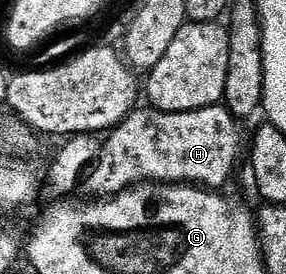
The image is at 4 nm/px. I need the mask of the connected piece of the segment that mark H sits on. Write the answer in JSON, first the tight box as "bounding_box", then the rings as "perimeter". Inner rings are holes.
{"bounding_box":[85,107,243,199],"perimeter":[[[212,107],[210,109],[202,109],[201,111],[195,111],[193,113],[157,113],[154,111],[146,111],[147,113],[139,113],[140,111],[132,112],[130,117],[127,117],[121,124],[115,126],[106,134],[105,140],[102,142],[100,151],[97,158],[95,158],[93,164],[90,166],[89,172],[85,177],[85,184],[87,183],[87,189],[92,194],[90,195],[95,199],[110,199],[123,193],[126,189],[132,187],[143,187],[148,183],[154,183],[157,185],[174,185],[174,186],[190,186],[190,187],[206,187],[211,191],[222,190],[222,185],[226,183],[231,177],[231,172],[236,172],[237,166],[241,161],[241,149],[239,153],[239,144],[242,143],[243,137],[239,134],[239,129],[236,120],[230,113],[224,111],[219,107]]]}

